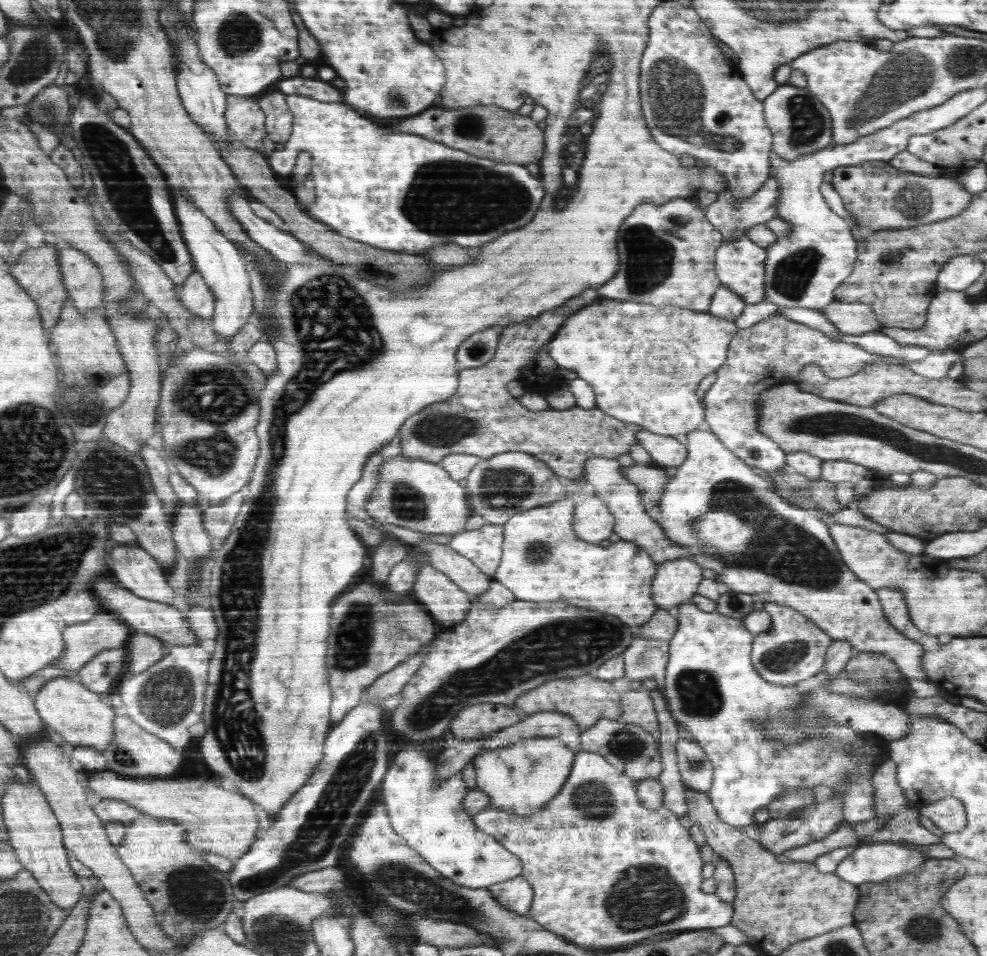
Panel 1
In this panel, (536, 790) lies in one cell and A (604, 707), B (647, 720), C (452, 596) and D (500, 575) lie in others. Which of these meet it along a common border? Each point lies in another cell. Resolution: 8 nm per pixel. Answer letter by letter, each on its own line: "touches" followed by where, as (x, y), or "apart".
A: apart
B: apart
C: apart
D: apart

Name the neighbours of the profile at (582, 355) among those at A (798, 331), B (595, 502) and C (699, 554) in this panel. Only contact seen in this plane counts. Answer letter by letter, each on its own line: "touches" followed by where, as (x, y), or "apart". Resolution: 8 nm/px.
A: touches (727, 351)
B: apart
C: touches (691, 432)

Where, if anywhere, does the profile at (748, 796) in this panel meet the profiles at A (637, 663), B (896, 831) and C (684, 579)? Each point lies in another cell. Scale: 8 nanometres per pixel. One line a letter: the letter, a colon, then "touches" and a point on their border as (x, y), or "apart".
A: touches (665, 666)
B: touches (872, 787)
C: touches (680, 604)

